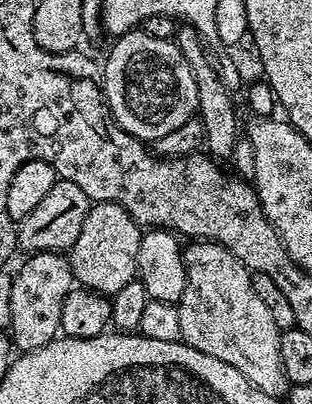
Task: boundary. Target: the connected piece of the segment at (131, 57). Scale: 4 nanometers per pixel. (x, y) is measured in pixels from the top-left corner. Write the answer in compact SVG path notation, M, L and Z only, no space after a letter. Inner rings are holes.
M144 31L122 33L112 42L113 50L109 58L103 61L103 88L105 101L113 112L117 125L123 127L132 137L152 143L163 135L171 135L183 123L194 120L197 113L197 92L195 91L195 75L187 63L187 59L179 51L176 40L155 39L155 35Z

